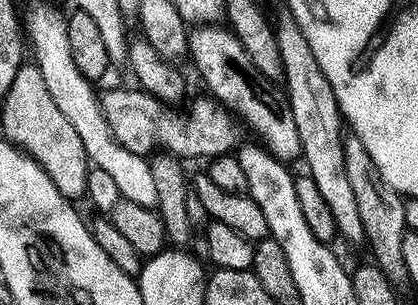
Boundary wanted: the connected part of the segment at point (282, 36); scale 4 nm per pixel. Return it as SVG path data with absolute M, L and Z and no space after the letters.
M293 19L285 20L276 25L276 49L278 45L282 73L286 76L284 90L290 100L299 132L302 157L310 168L307 169L308 175L316 183L316 187L320 187L320 195L324 195L324 203L328 203L332 215L336 215L339 234L350 241L365 242L364 223L360 223L360 211L356 211L356 195L352 195L352 183L348 183L343 126L334 92L324 71L320 71L312 55L312 47L308 47L308 39L304 39L298 24Z

